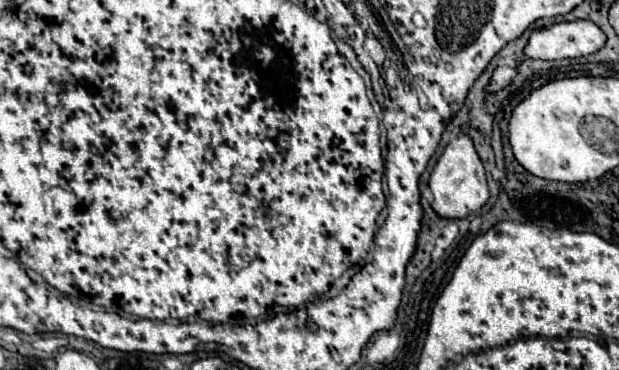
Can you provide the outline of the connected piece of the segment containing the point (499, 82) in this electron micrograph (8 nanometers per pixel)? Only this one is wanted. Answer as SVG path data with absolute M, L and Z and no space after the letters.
M506 66L496 68L496 70L494 70L494 74L492 74L492 82L490 82L490 86L488 86L486 90L496 92L496 90L500 90L500 88L508 86L508 84L510 84L510 80L514 78L514 74L516 74L516 70L514 70L514 68L506 68Z

